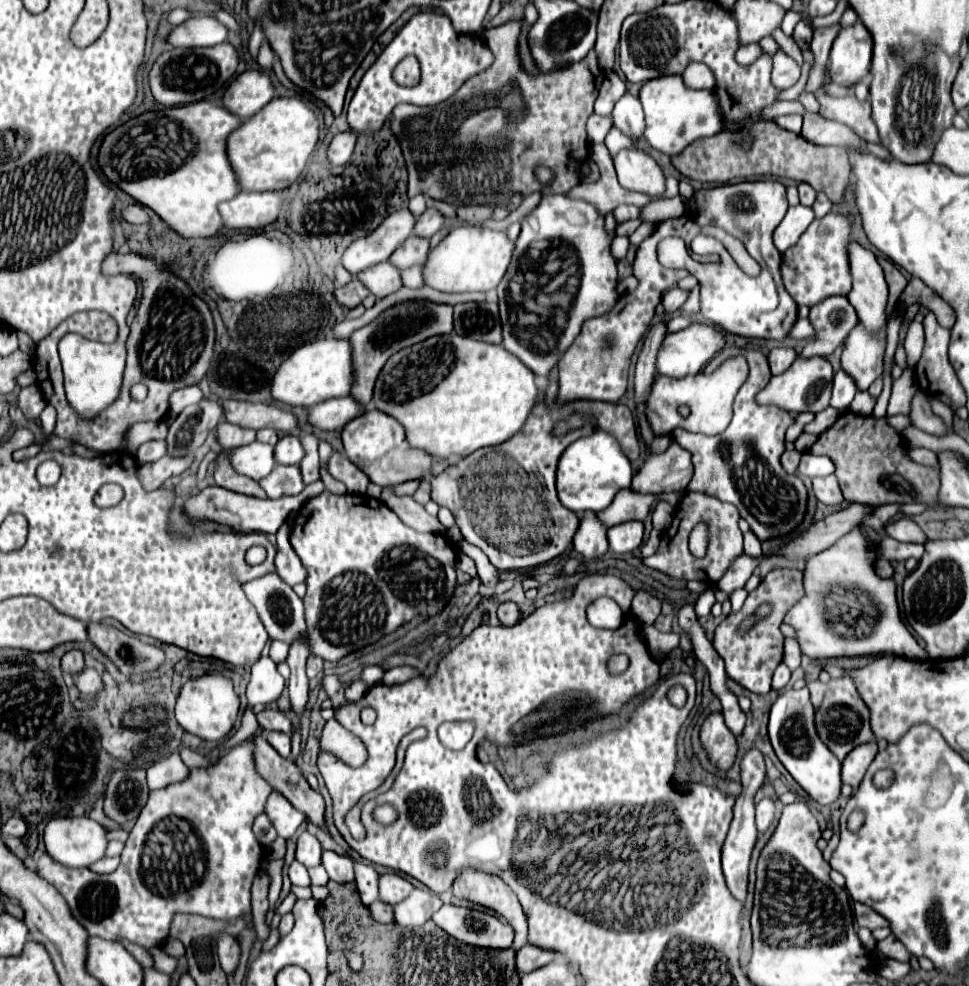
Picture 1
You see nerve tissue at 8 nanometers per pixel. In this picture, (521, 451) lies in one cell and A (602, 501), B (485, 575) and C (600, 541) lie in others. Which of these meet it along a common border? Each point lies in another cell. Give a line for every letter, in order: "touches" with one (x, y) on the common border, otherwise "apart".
A: touches (570, 445)
B: touches (483, 553)
C: touches (576, 531)

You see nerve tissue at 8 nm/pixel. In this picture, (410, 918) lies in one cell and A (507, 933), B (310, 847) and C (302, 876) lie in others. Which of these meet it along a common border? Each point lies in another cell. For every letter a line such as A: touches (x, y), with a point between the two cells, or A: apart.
A: touches (437, 910)
B: apart
C: apart

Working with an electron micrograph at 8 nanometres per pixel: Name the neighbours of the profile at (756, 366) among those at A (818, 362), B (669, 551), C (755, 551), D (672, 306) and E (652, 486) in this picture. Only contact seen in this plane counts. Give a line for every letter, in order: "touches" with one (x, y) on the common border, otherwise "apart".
A: touches (771, 404)
B: touches (717, 498)
C: touches (755, 535)
D: apart
E: touches (690, 460)

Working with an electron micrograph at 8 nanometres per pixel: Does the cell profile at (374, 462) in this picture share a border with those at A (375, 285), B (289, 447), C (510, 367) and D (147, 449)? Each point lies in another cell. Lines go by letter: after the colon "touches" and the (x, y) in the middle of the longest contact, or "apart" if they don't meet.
A: apart
B: apart
C: touches (405, 432)
D: apart

